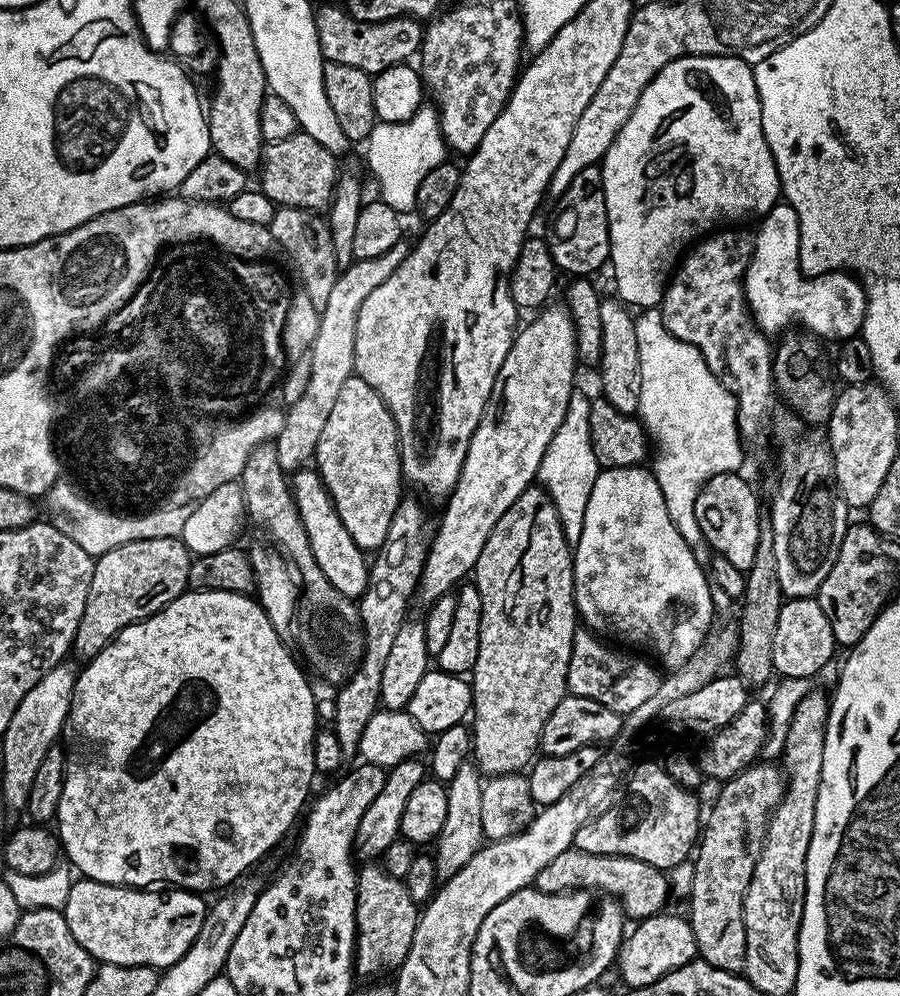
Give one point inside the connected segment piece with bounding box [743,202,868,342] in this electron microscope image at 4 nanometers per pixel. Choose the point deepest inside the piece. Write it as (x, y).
(779, 296)

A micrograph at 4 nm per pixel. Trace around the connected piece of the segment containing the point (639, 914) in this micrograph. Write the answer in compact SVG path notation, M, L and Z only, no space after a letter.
M575 846L562 850L550 866L538 874L536 887L542 894L575 892L577 890L595 890L603 895L613 897L620 902L625 917L639 922L648 916L665 911L668 900L668 880L661 869L650 866L638 858L619 856L618 854L586 854Z

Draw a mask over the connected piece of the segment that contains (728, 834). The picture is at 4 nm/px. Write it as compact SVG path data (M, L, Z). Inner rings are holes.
M757 762L752 767L747 768L744 772L739 772L732 780L723 781L720 793L716 796L716 801L712 804L712 809L707 809L706 819L702 824L702 835L698 840L698 847L694 852L694 861L696 865L692 868L692 916L690 915L690 923L694 930L694 942L696 943L696 951L699 959L706 961L710 966L714 966L718 970L726 970L727 972L743 973L744 963L746 962L746 926L744 925L744 895L750 886L750 878L754 874L754 866L758 862L758 854L764 845L764 835L768 829L768 818L770 813L780 805L780 799L784 797L784 786L786 777L779 767L772 762Z

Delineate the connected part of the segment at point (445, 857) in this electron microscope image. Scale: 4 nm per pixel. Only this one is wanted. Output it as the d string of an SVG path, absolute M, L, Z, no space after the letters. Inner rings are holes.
M466 762L454 774L454 778L447 781L448 797L446 798L446 822L442 826L440 835L434 841L434 863L436 875L441 881L450 879L485 843L486 837L482 830L482 790L484 780L482 773L475 763Z

